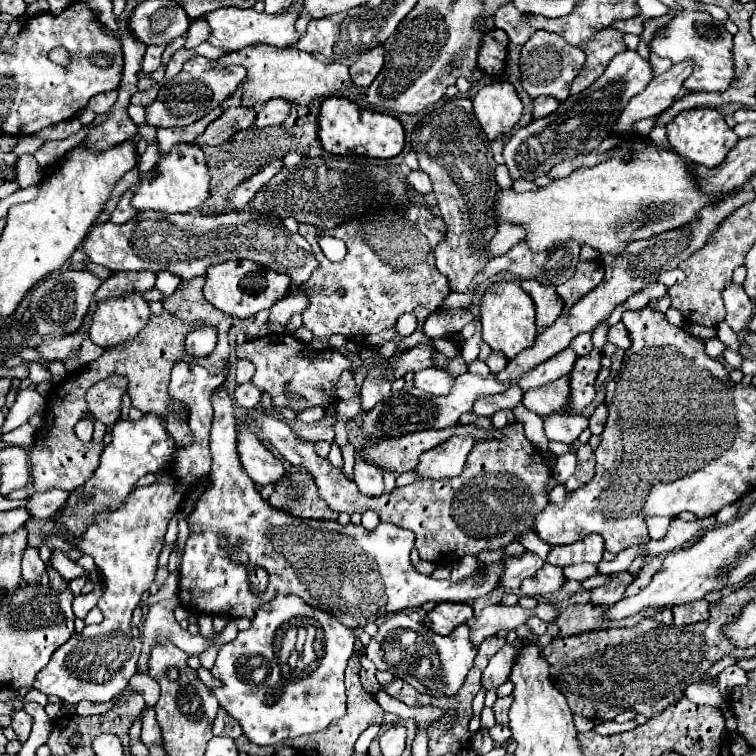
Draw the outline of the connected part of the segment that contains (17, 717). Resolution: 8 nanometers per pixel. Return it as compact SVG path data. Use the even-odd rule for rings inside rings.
M22 709L14 711L14 715L12 715L12 729L14 729L18 741L24 743L28 739L28 735L30 735L30 729L32 729L32 717L26 711L22 711Z

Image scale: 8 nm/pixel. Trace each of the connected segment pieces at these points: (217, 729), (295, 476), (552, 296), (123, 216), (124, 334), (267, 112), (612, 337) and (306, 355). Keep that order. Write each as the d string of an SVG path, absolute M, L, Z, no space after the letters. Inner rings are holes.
M222 708L218 710L212 731L214 736L227 736L234 740L243 733L239 723L230 717Z
M308 471L286 473L284 479L276 481L274 493L268 497L268 503L274 509L288 511L294 517L304 519L322 519L322 521L336 521L338 513L334 513L324 499L318 495L318 487L308 475Z
M536 279L522 281L522 289L534 299L536 325L538 327L550 327L558 319L558 315L562 313L562 307L564 307L564 301L556 293L556 289L546 287L546 285L538 283Z
M134 187L128 189L126 193L122 193L122 197L120 197L120 201L118 201L116 209L114 209L114 213L110 215L112 223L126 223L126 221L130 221L136 215L136 209L130 205L132 195L134 195Z
M140 293L110 297L98 303L88 335L100 347L114 347L134 339L150 319L148 303Z
M270 99L268 103L264 103L264 107L260 109L258 117L256 117L256 125L258 127L266 127L266 125L280 125L288 113L290 113L290 103L284 103L282 99Z
M618 321L618 323L610 329L610 333L608 333L608 341L614 343L616 347L620 347L620 349L628 349L628 347L632 345L630 339L628 339L628 329L624 327L622 321Z
M288 333L250 339L244 345L236 345L236 355L238 359L248 359L256 367L252 383L264 393L270 393L276 407L292 407L294 411L322 405L326 415L332 415L332 407L338 401L334 385L344 369L352 371L350 361L340 351L314 351L308 343L302 343ZM288 393L296 393L300 399L288 399Z

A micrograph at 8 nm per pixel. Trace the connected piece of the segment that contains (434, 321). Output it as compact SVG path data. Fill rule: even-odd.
M452 309L452 311L438 311L430 315L424 323L424 333L432 339L448 337L452 333L460 333L472 321L472 313L468 309Z

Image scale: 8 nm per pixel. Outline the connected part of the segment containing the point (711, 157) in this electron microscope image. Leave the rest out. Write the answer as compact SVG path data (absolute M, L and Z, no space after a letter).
M688 109L688 111L682 111L680 115L676 115L676 119L672 119L666 125L666 133L668 133L668 141L670 141L672 149L682 159L686 159L688 163L704 165L704 167L720 165L726 159L728 151L738 141L734 131L726 125L724 115L718 113L716 109Z

